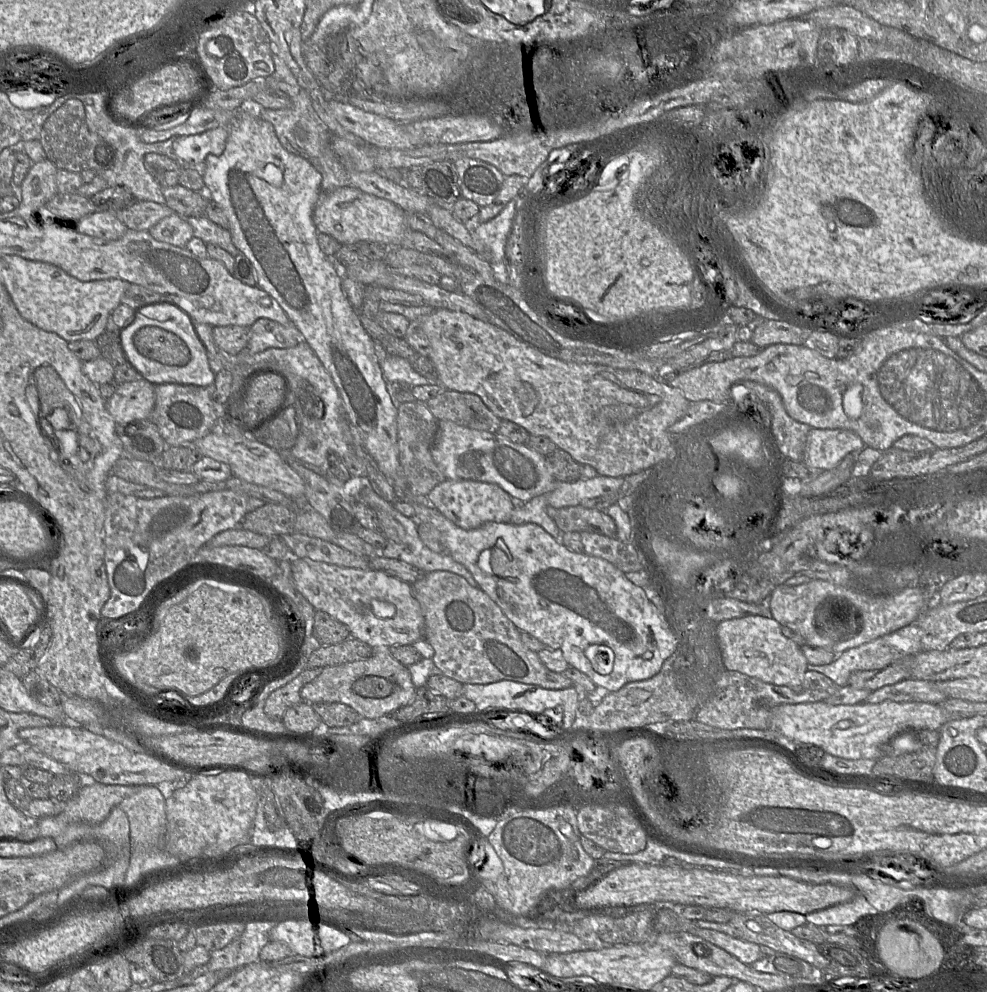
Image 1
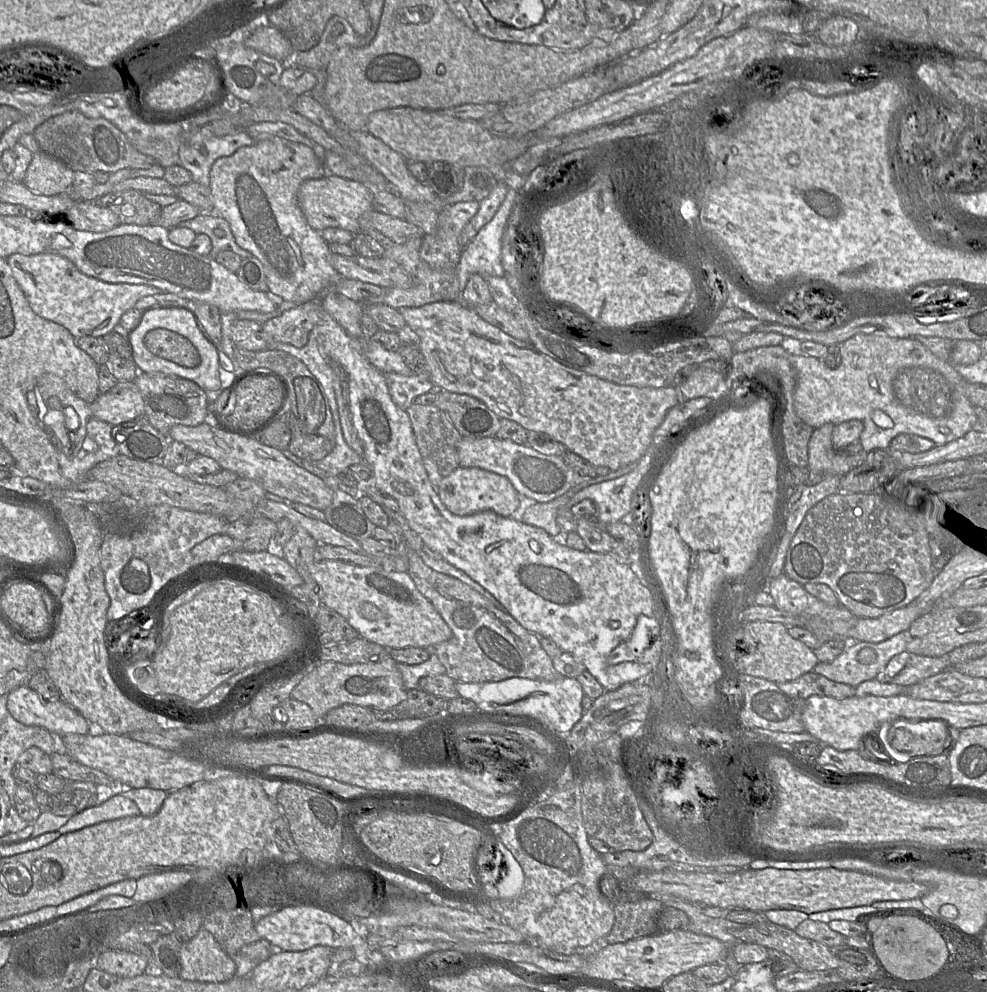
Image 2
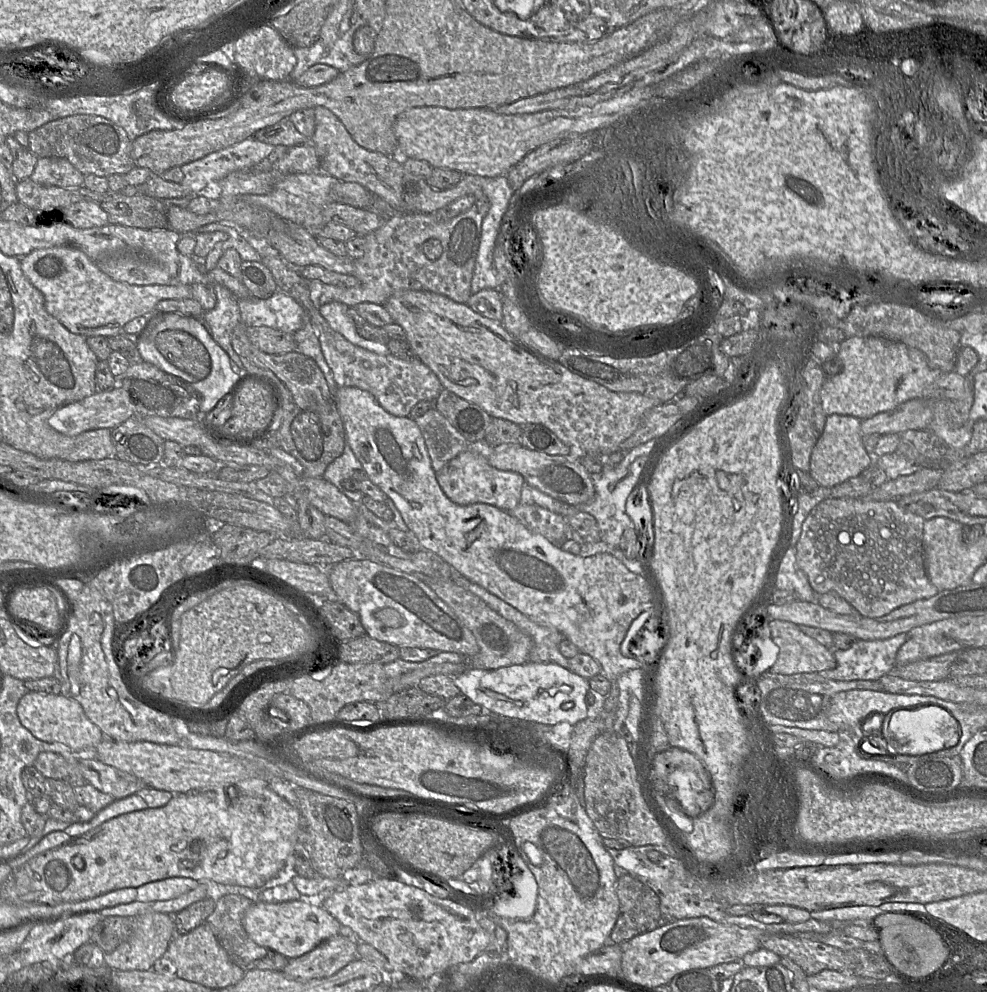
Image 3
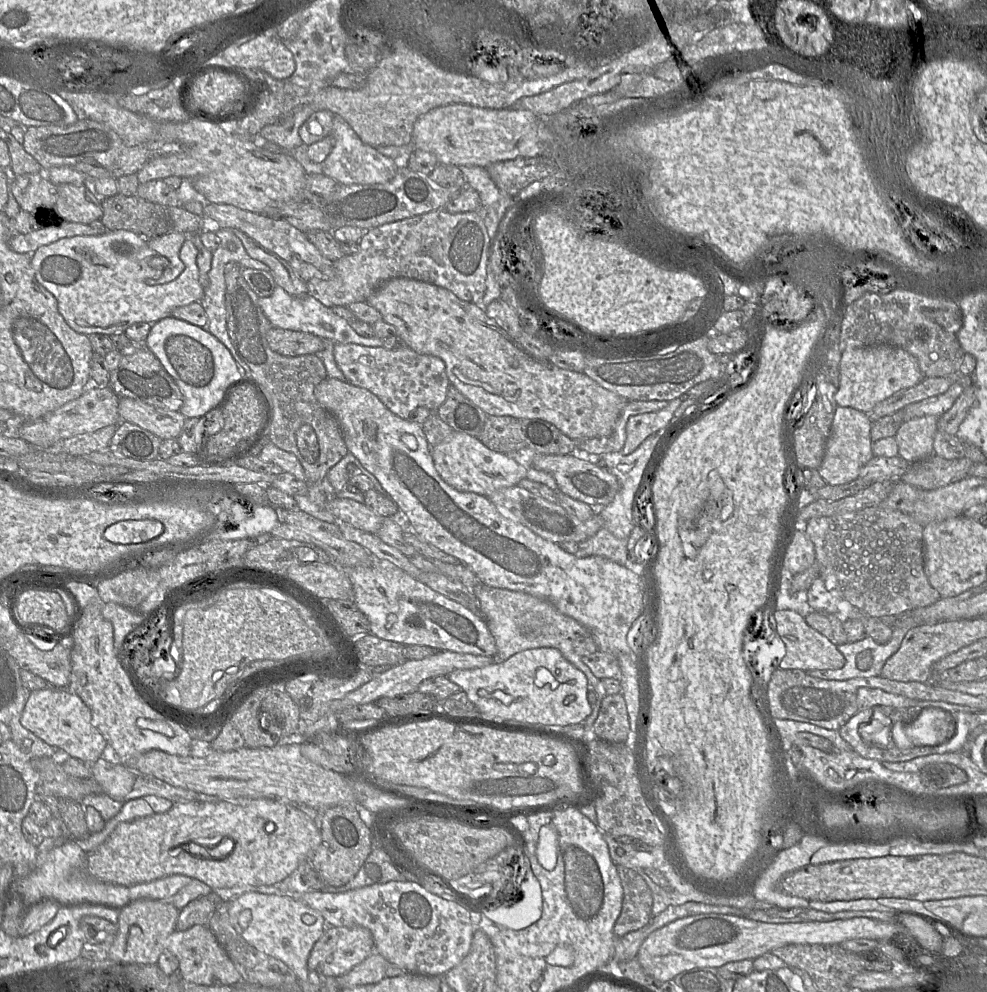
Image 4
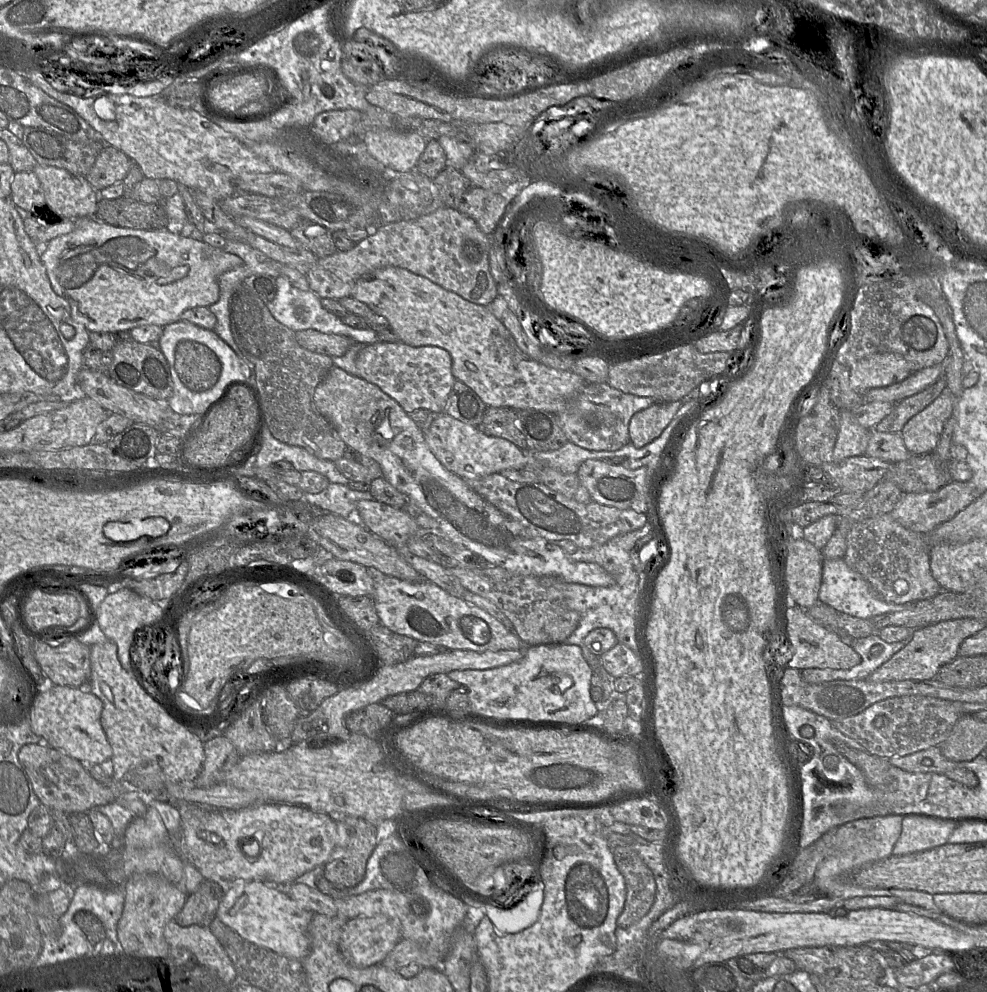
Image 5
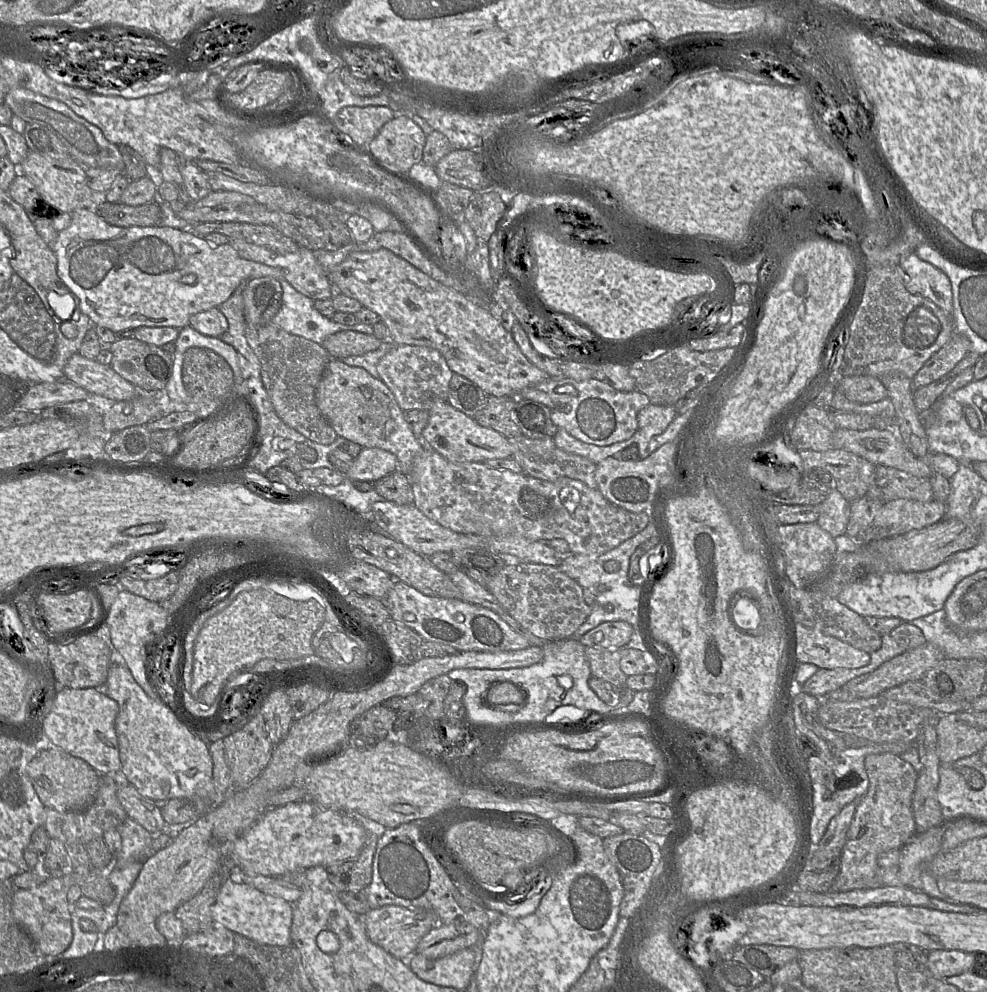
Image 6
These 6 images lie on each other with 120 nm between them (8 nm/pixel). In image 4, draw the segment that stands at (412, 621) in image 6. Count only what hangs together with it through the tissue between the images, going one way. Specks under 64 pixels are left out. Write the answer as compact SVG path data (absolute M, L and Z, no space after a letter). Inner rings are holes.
M386 562L347 569L353 587L353 600L358 609L367 617L370 633L383 640L393 641L404 646L425 645L440 651L452 651L479 656L495 656L496 642L486 620L480 613L432 590L417 578Z

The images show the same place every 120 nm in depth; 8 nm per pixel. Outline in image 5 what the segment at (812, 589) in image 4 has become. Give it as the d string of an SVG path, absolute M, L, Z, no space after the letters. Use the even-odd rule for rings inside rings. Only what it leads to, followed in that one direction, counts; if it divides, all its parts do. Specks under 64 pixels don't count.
M843 558L824 559L818 600L831 606L838 612L861 619L871 619L874 616L901 611L911 605L894 604L880 599L868 582L858 572L851 569Z

